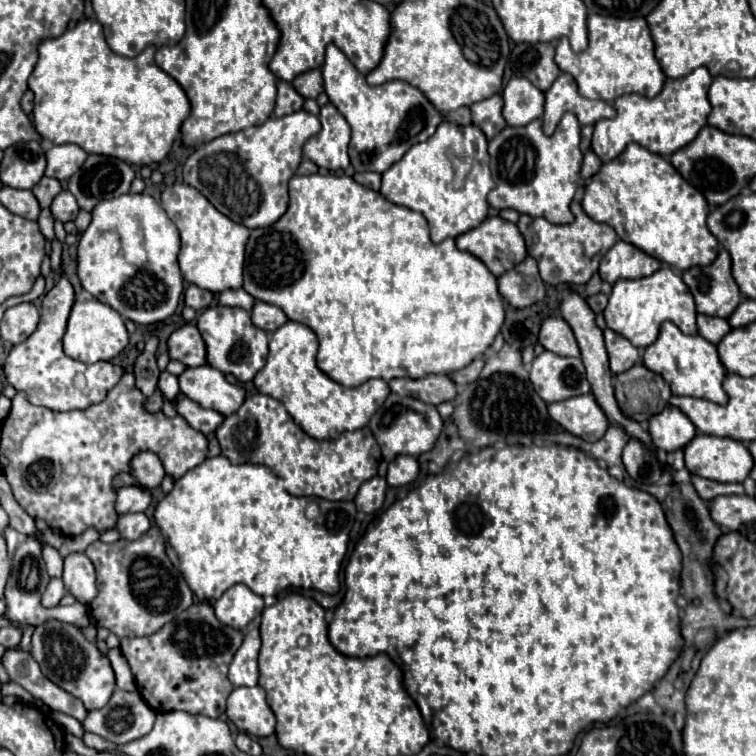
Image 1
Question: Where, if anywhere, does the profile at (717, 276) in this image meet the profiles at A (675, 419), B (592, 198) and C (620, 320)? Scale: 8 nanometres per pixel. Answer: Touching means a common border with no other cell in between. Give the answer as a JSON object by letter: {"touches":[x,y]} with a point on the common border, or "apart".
{"A":"apart","B":{"touches":[703,265]},"C":{"touches":[691,292]}}

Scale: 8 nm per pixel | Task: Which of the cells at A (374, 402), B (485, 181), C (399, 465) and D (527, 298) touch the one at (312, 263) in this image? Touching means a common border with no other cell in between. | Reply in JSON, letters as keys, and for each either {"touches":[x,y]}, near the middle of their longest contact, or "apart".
{"A":{"touches":[324,371]},"B":{"touches":[419,213]},"C":"apart","D":{"touches":[501,292]}}

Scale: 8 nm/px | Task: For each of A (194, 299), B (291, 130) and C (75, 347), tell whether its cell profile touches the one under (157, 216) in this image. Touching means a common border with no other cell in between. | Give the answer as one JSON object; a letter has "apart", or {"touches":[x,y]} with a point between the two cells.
{"A":{"touches":[182,295]},"B":"apart","C":{"touches":[108,305]}}

